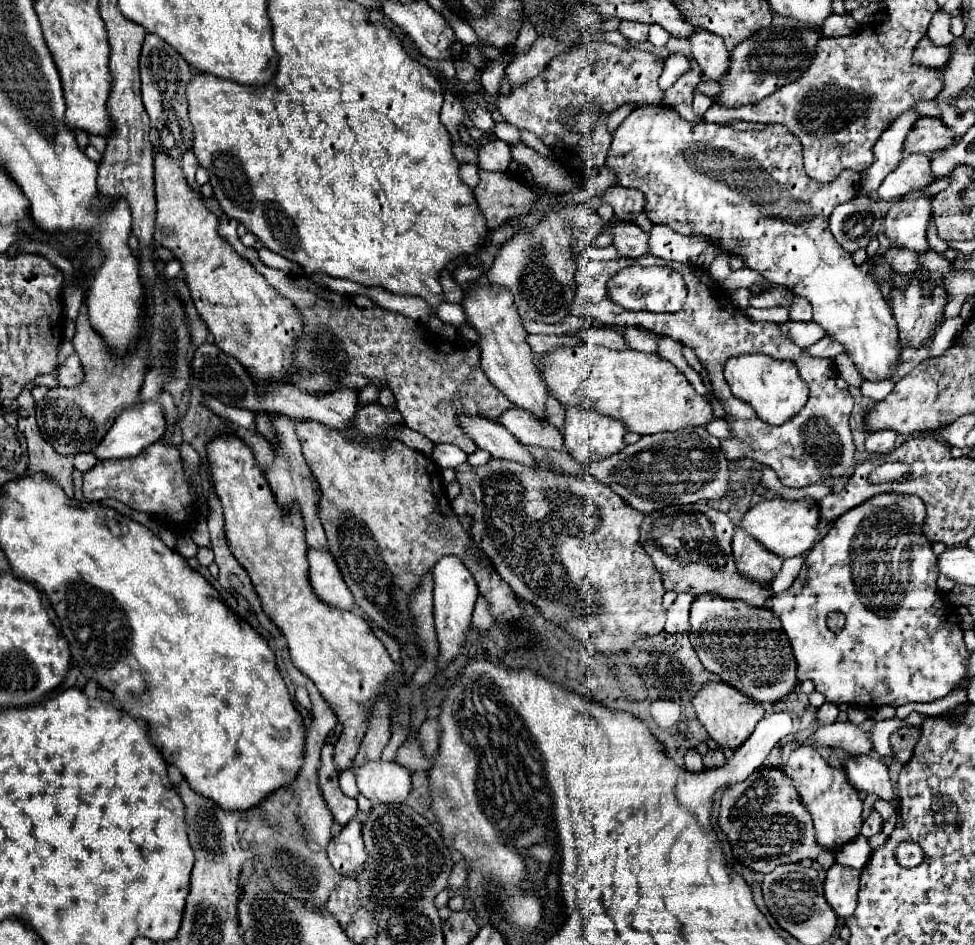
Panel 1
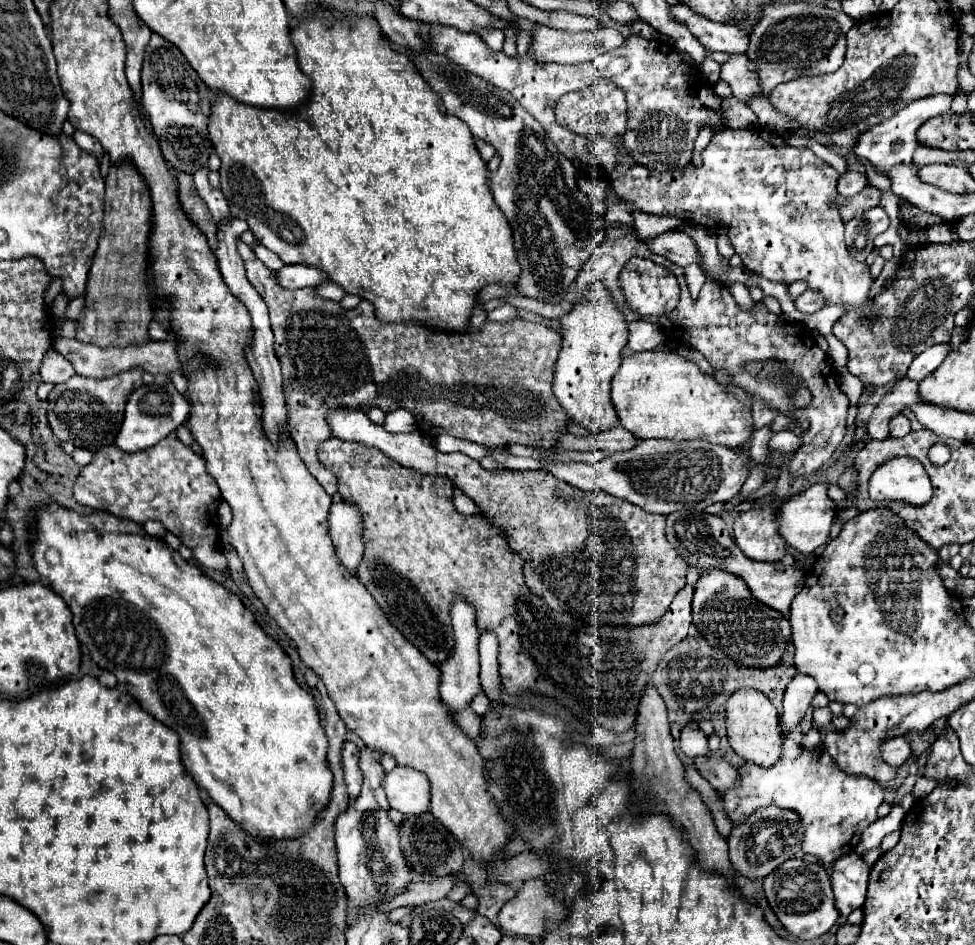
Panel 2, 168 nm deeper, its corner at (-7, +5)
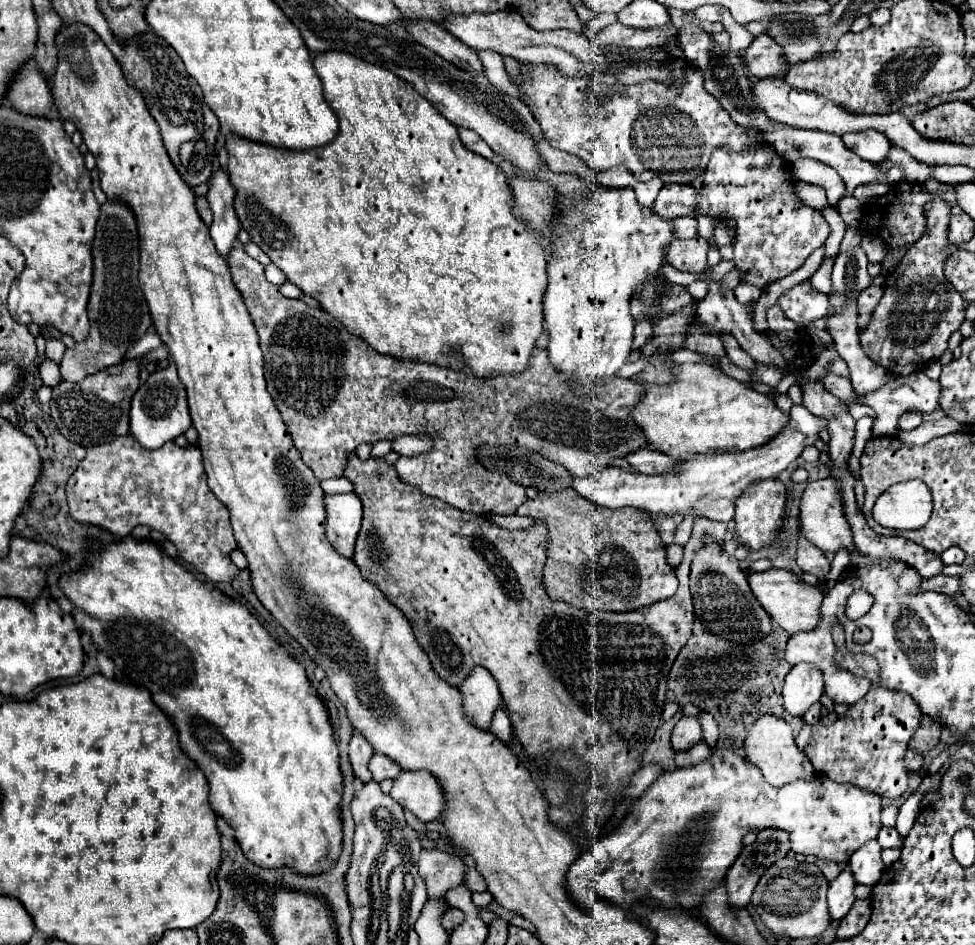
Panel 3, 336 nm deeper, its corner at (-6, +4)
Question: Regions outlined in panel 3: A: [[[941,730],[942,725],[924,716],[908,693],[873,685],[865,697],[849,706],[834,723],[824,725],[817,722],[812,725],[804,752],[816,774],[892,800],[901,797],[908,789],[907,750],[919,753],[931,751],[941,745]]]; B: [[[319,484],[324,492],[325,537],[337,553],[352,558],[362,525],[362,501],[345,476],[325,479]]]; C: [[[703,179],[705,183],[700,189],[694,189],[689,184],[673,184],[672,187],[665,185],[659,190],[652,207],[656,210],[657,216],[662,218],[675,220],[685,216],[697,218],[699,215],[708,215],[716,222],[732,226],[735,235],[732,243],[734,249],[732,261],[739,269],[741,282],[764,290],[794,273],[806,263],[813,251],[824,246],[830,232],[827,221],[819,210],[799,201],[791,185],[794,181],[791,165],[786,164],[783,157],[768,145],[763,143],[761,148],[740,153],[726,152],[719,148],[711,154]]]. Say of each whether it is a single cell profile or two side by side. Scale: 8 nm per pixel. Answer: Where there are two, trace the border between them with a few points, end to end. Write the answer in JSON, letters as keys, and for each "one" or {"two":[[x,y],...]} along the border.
{"A":{"two":[[924,716],[908,740],[908,749]]},"B":{"two":[[353,492],[338,493],[324,494]]},"C":"one"}

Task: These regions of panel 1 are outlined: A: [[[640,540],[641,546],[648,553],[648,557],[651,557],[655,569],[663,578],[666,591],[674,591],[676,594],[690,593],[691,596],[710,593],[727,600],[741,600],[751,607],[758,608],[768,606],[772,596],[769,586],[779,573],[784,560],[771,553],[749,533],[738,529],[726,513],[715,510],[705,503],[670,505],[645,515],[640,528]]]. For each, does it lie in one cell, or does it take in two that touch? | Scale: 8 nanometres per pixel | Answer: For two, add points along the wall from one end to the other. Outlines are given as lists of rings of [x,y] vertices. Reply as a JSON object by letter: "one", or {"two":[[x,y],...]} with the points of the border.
{"A":{"two":[[736,527],[731,538],[731,551],[735,567],[741,574],[768,587]]}}

